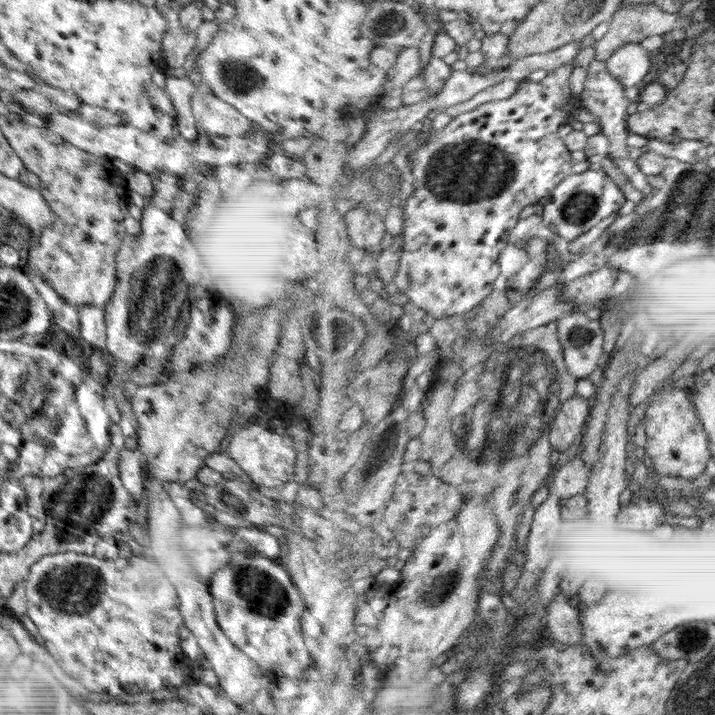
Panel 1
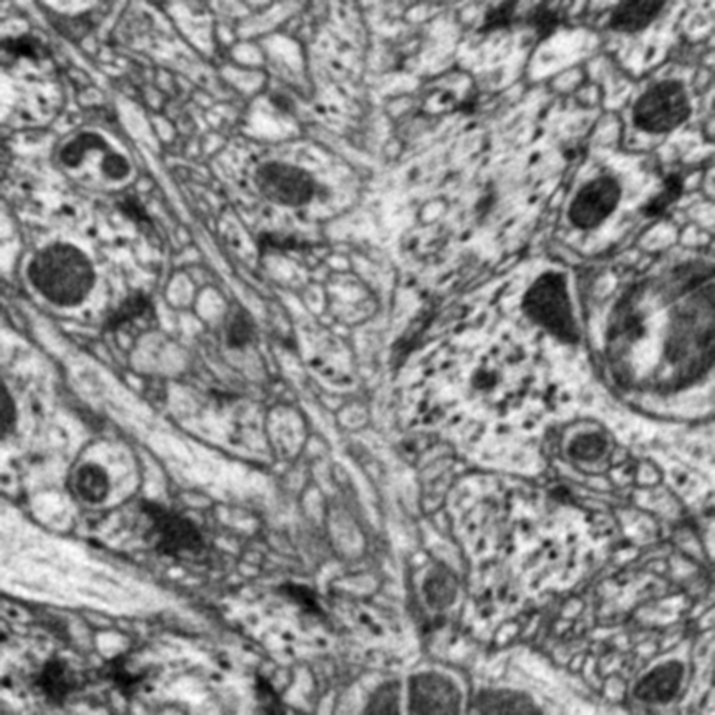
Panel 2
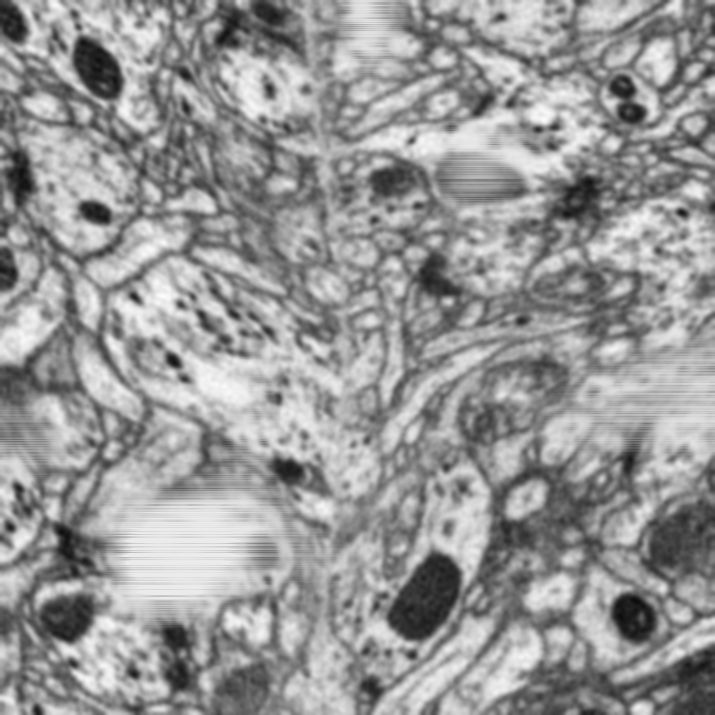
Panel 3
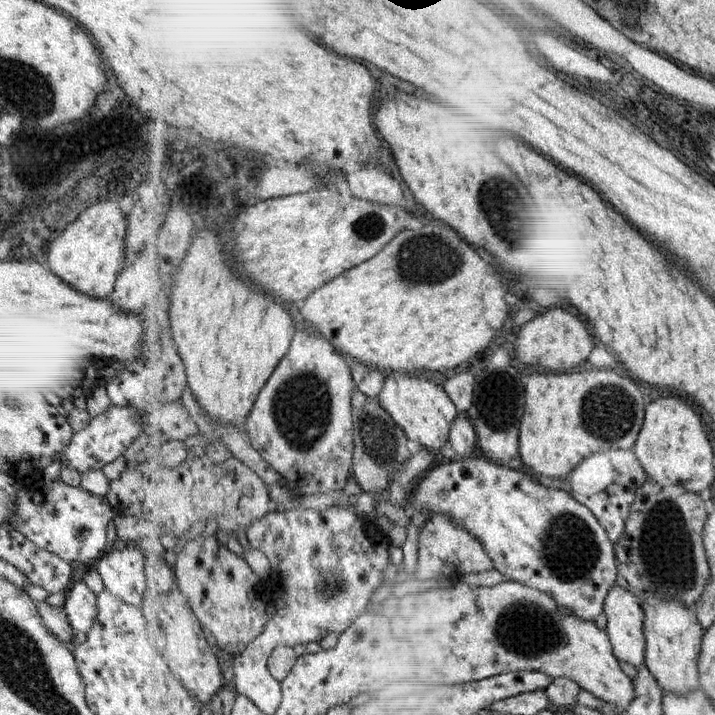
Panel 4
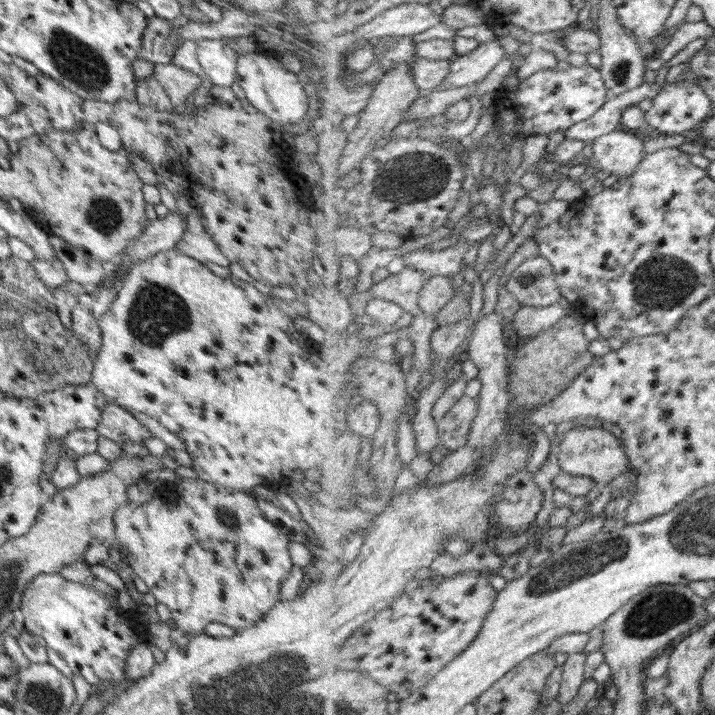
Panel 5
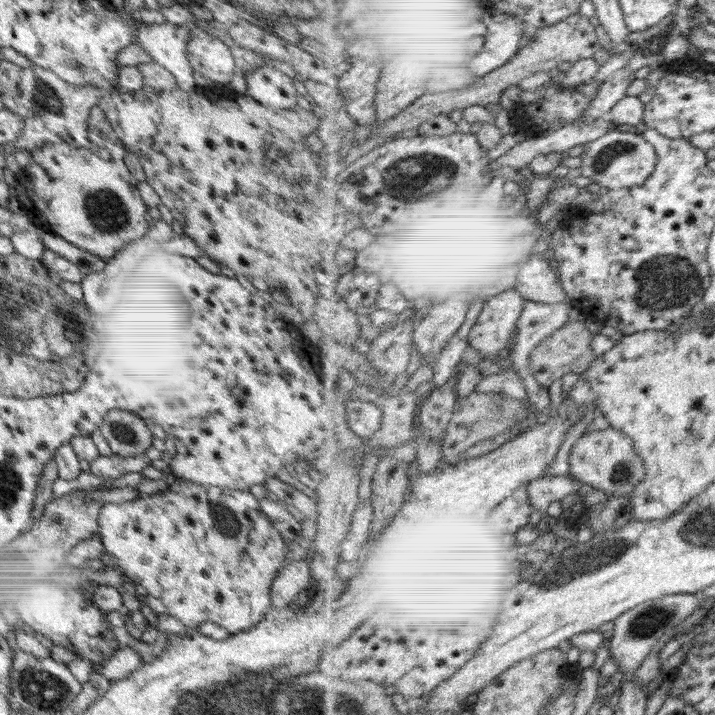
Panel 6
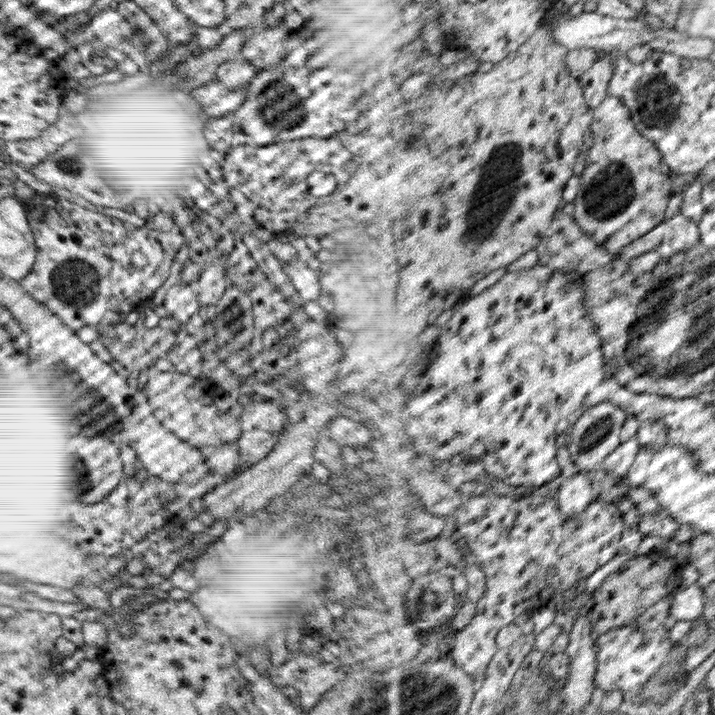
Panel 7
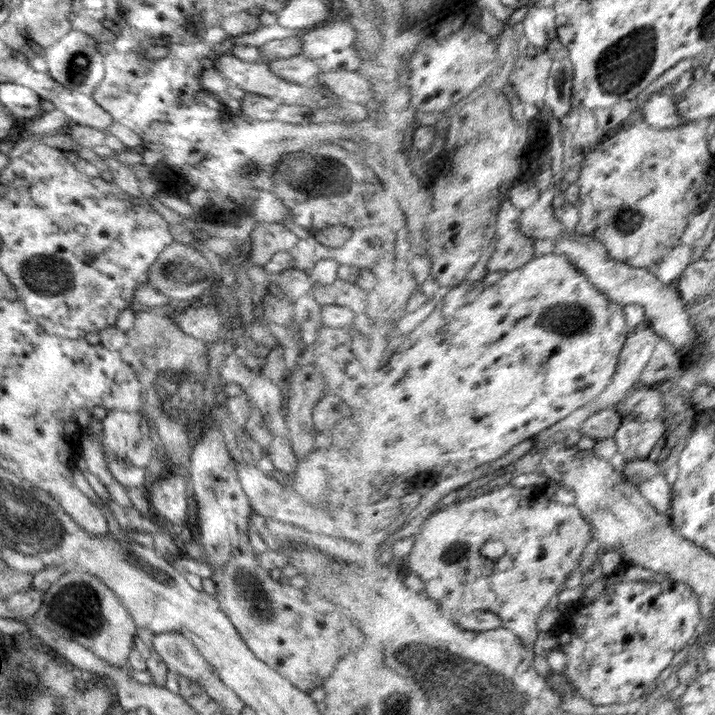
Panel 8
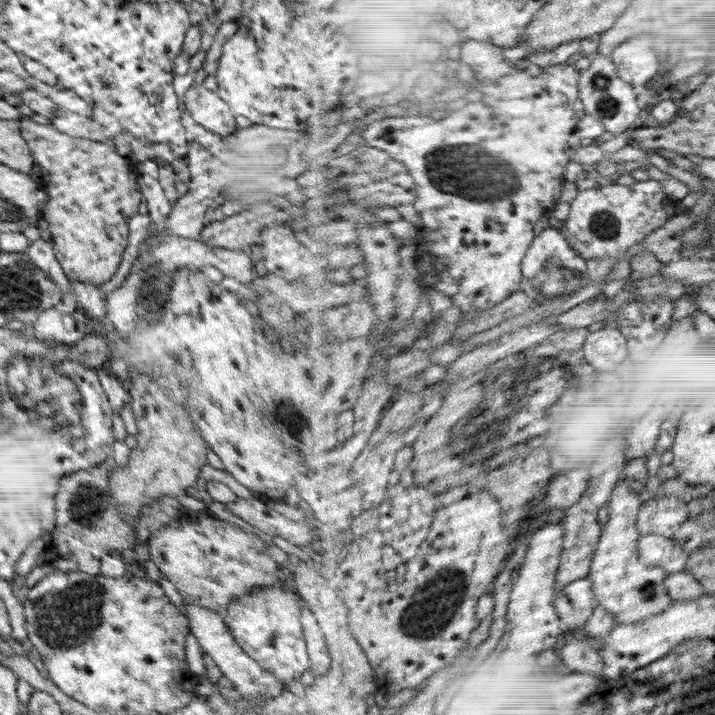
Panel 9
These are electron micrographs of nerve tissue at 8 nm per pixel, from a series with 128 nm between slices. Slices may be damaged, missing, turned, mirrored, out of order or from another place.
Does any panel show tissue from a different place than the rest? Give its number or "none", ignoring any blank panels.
4

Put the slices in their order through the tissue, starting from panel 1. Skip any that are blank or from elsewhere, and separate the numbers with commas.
1, 9, 3, 8, 5, 6, 2, 7

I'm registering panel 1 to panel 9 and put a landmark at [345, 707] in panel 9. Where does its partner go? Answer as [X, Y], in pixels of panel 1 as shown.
[339, 690]

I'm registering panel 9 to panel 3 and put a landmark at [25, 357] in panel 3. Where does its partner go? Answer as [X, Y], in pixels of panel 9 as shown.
[45, 359]

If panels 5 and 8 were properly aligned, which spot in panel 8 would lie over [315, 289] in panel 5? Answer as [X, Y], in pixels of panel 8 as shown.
[398, 290]

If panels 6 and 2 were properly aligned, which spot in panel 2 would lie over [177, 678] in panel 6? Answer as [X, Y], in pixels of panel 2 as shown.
[537, 678]

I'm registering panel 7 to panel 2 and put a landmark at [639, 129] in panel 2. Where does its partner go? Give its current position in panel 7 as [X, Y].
[639, 120]

